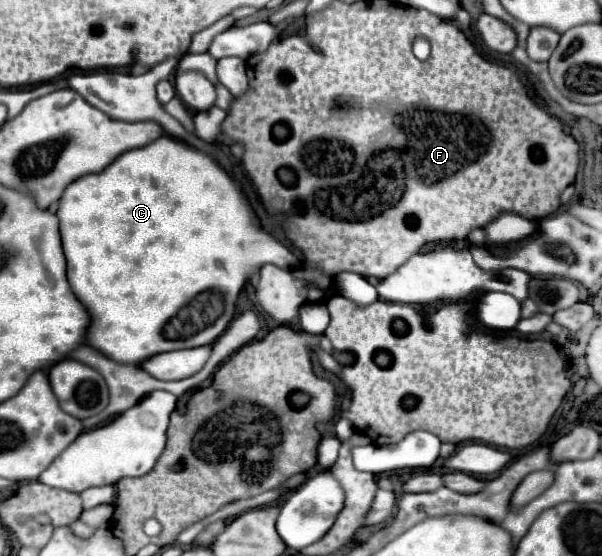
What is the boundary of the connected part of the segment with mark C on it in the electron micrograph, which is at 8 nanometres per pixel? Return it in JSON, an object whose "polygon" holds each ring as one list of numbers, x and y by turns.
{"polygon":[[161,136,159,140,135,148,131,152,123,152,119,160,111,162,103,172,91,174,91,176,81,176,79,180,71,182,61,200,59,200,59,232,61,232,61,242,63,242,63,252,67,258,67,280,75,296,83,302,85,310,89,312,89,328,85,334,85,344,103,352,103,356,115,360,117,364,141,364,143,360,169,352,169,350,181,350,181,348,197,348,203,344,211,344,217,340,217,336,227,328,229,320,235,314,235,302,245,286,245,282,251,278,251,274,261,268,263,264,275,264,279,268,297,268,299,258,285,248,281,242,277,242,271,234,263,232,253,216,249,206,245,204,241,192,233,184,233,180,227,176,227,172,213,160,213,158,201,149,188,145,185,142,173,139,169,136]]}

